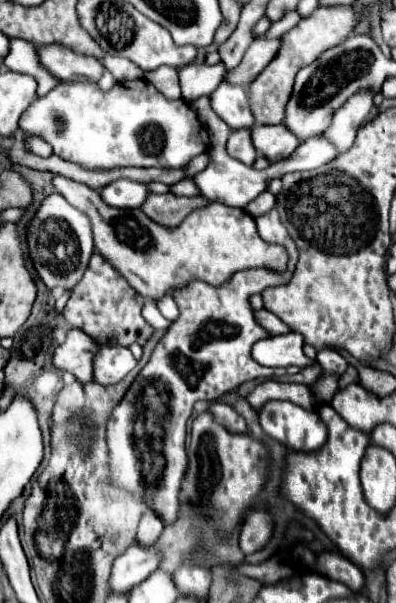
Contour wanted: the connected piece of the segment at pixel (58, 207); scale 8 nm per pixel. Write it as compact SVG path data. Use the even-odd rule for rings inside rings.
M50 194L42 206L38 208L34 220L30 222L28 226L28 248L30 248L30 256L32 256L32 262L34 262L34 268L38 272L38 276L42 278L42 282L54 290L54 288L64 288L64 290L72 290L86 266L88 266L88 260L90 256L94 254L94 242L92 242L92 226L90 226L90 220L86 214L82 214L78 208L70 206L64 196L60 194ZM68 240L74 240L76 248L78 248L78 256L70 262L60 262L56 256L54 256L54 248L60 244L60 242L68 242Z

